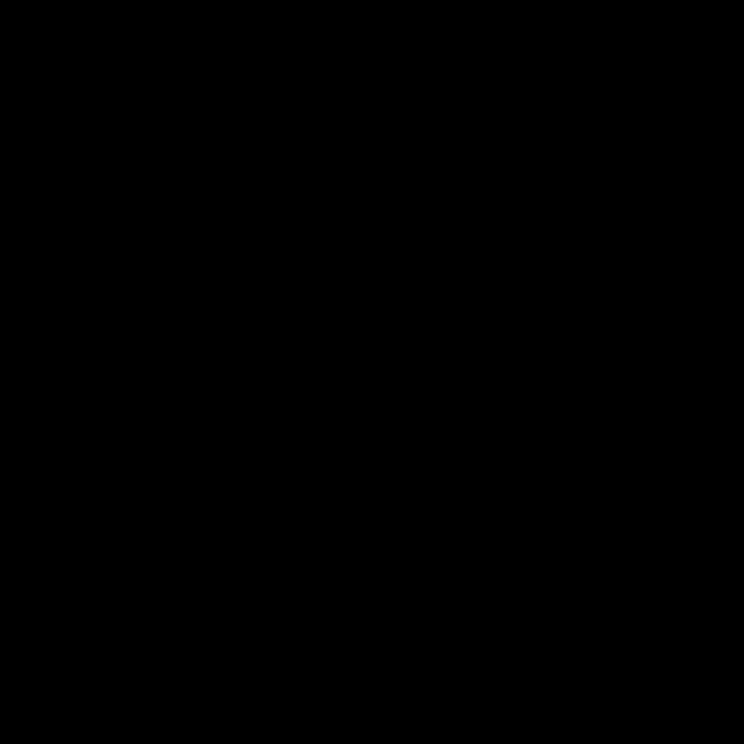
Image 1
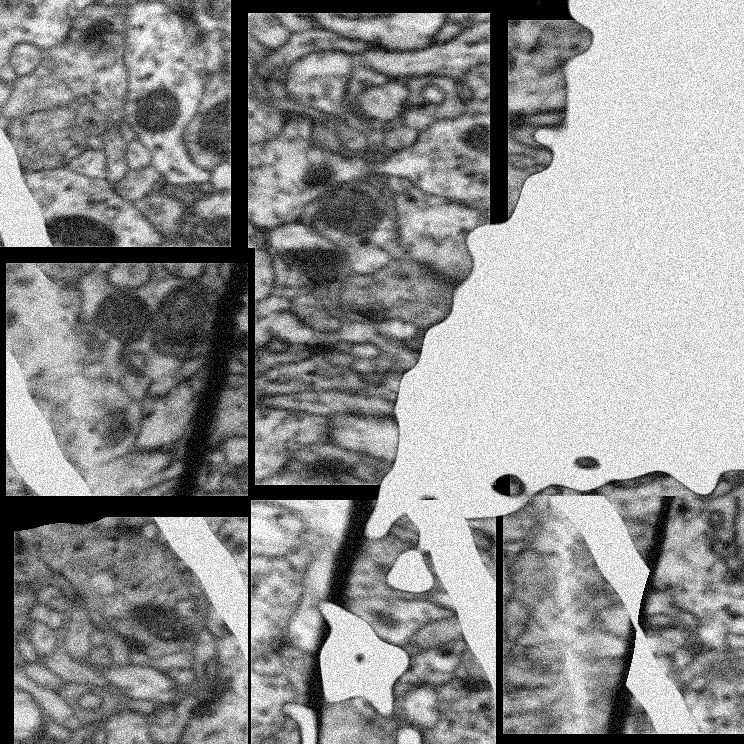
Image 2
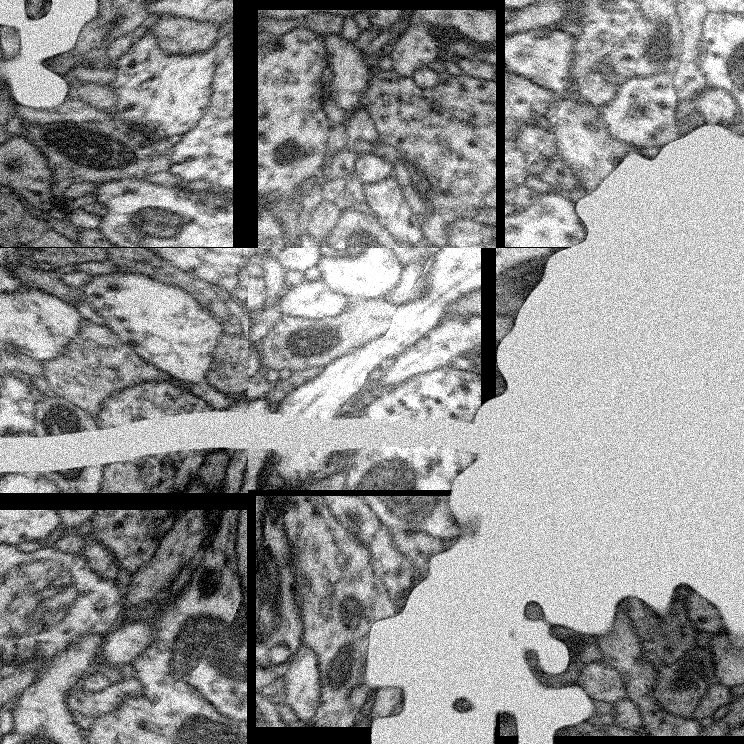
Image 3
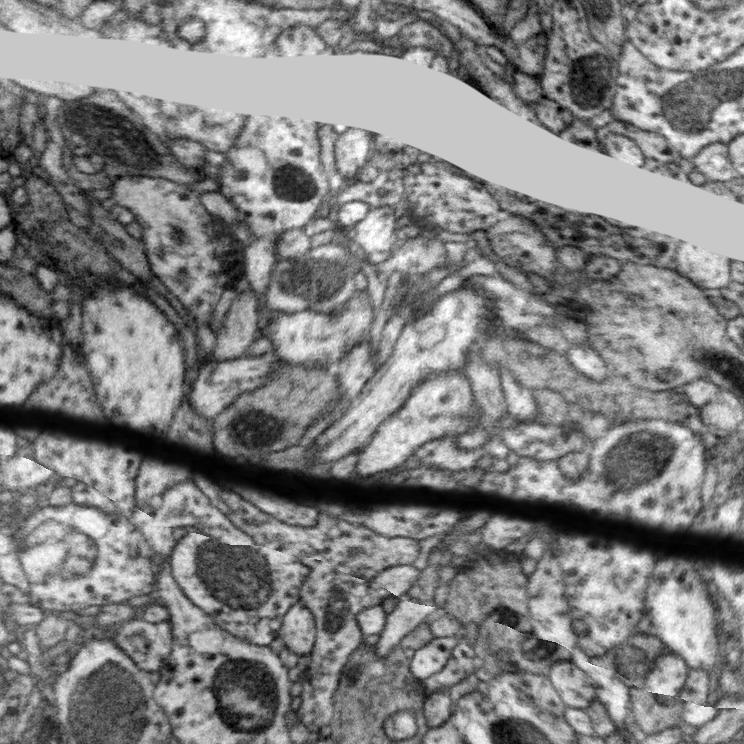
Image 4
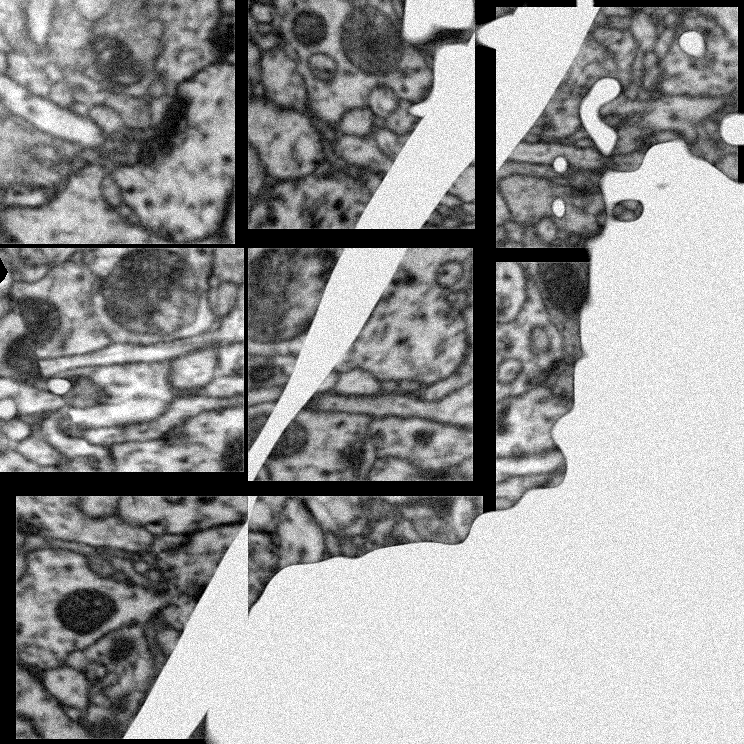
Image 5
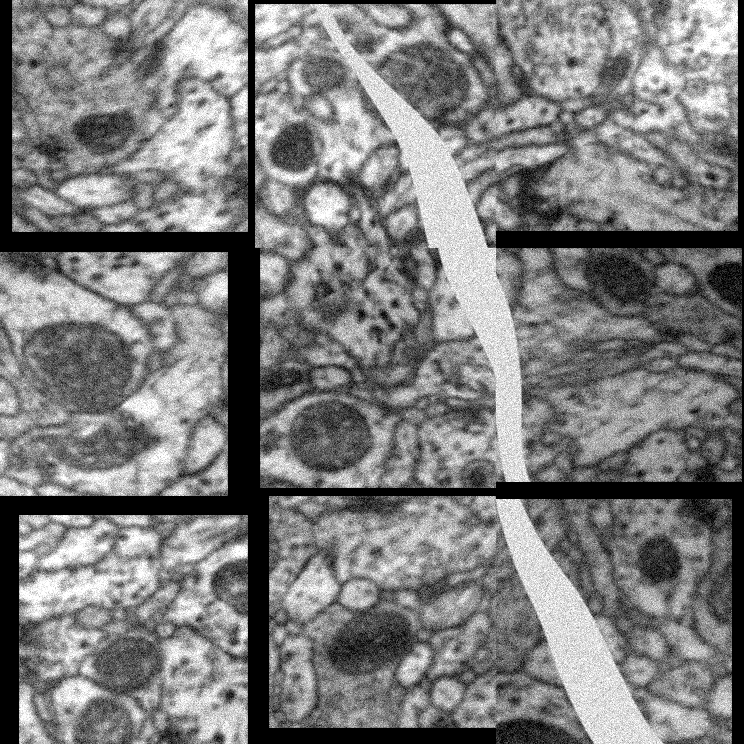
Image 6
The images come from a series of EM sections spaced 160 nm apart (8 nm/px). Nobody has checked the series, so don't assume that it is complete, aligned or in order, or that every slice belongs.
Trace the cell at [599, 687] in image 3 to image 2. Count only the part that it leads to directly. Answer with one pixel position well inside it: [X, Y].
[91, 163]

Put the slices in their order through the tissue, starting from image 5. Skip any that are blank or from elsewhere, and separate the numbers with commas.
5, 2, 6, 4, 3

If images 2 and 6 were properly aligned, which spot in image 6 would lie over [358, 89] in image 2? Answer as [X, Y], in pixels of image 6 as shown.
[144, 545]

